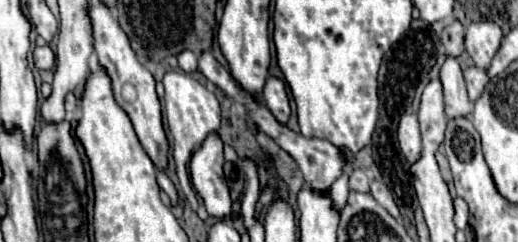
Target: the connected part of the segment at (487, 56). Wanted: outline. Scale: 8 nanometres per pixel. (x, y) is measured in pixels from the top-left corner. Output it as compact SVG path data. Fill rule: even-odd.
M473 22L465 32L465 50L477 68L487 68L501 44L501 28L493 22Z

